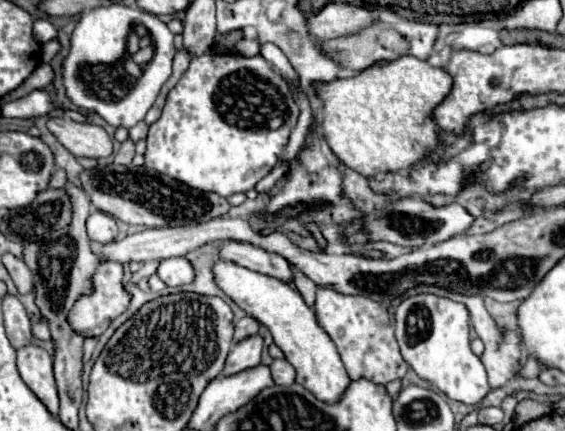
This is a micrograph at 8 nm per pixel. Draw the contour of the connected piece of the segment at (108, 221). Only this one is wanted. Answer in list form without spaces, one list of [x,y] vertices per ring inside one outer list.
[[[94,211],[86,219],[86,229],[88,229],[88,237],[96,243],[110,243],[118,235],[116,219],[110,217],[108,213],[102,213],[102,211]]]

